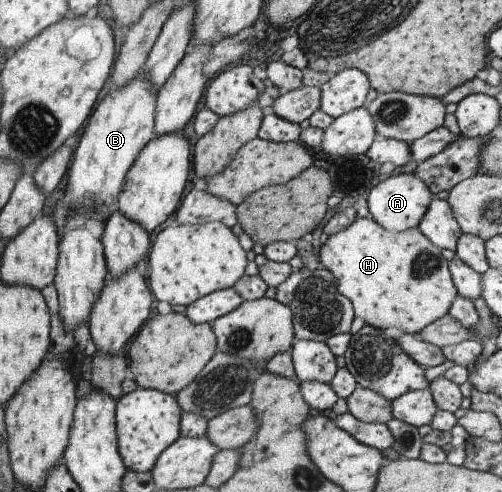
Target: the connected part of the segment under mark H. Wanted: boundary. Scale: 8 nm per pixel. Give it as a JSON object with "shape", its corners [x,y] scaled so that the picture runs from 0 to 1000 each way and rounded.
{"shape":[[[739,441],[713,443],[689,465],[657,478],[639,502],[635,524],[643,543],[669,565],[671,591],[701,612],[707,642],[721,644],[733,661],[761,673],[789,665],[807,679],[839,675],[892,638],[912,600],[894,549],[894,530],[835,463],[781,472],[753,457]]]}

